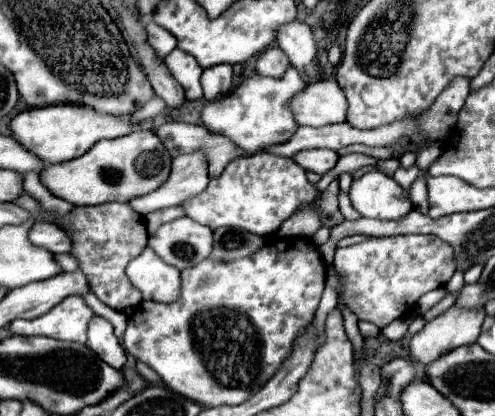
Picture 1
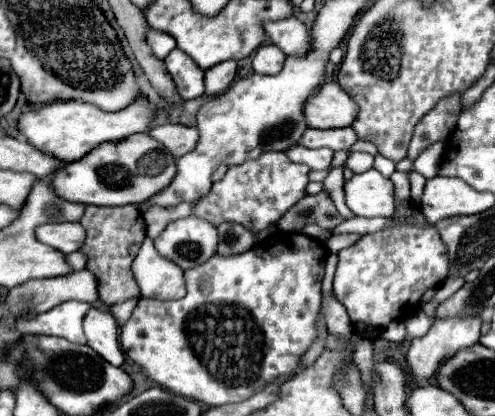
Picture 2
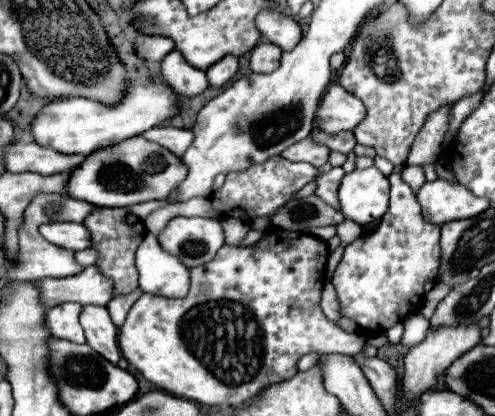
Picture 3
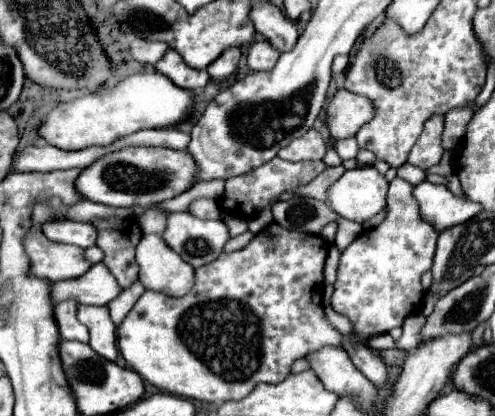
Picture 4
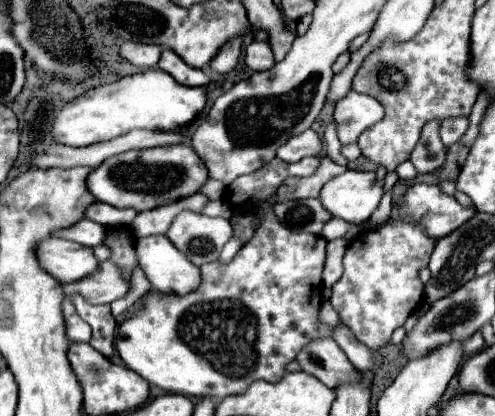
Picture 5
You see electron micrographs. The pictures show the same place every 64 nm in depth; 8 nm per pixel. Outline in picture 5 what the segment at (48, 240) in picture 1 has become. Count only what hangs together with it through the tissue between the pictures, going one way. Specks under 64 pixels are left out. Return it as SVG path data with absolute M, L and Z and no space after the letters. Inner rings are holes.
M80 220L78 224L62 230L62 232L56 232L54 236L56 238L66 238L66 240L74 240L82 246L98 246L104 242L108 234L108 228L98 224L98 222L92 222L92 220Z

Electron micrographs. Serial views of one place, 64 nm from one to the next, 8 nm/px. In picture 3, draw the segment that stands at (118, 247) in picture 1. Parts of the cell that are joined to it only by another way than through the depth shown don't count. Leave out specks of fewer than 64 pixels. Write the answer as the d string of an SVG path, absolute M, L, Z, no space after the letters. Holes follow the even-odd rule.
M96 208L92 216L84 220L92 234L92 246L100 252L96 266L114 280L114 294L128 294L138 288L138 270L134 264L136 248L140 246L146 228L138 216L134 216L128 208Z

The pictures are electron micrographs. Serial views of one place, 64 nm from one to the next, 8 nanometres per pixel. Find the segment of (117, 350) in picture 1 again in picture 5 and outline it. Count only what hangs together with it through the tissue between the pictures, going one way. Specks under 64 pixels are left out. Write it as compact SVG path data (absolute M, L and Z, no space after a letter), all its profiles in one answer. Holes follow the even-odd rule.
M72 294L70 298L78 310L78 314L92 326L92 340L90 346L100 350L104 356L112 356L114 352L114 330L116 320L110 312L110 306L88 304L80 294Z

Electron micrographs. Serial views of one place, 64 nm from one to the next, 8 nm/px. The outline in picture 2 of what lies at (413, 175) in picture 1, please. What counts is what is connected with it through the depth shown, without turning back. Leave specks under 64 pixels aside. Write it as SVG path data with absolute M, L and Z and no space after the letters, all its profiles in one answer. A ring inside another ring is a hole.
M394 172L390 176L390 180L392 180L394 192L396 192L396 214L392 216L392 226L388 226L376 234L366 234L356 244L340 250L340 254L338 254L340 260L338 260L338 268L336 268L336 276L334 276L334 294L346 306L350 320L354 324L362 322L362 324L368 324L374 328L386 328L392 320L396 320L400 316L404 306L418 306L422 294L428 288L440 286L448 276L448 254L446 254L446 246L440 240L440 234L436 232L436 228L432 228L432 226L420 228L420 226L408 222L408 218L420 210L418 204L414 204L410 200L408 176L404 172Z

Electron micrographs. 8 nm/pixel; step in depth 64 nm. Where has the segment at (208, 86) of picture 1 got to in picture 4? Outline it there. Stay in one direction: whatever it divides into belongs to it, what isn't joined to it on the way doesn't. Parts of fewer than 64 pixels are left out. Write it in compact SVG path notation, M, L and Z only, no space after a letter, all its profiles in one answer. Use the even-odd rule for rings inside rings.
M226 48L206 70L210 78L222 80L222 78L228 78L236 70L238 60L240 60L240 48Z

